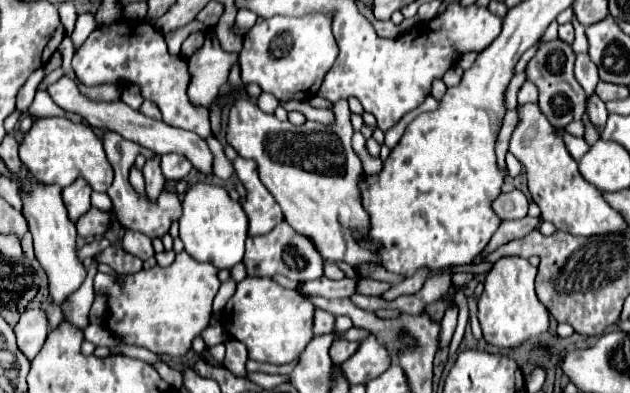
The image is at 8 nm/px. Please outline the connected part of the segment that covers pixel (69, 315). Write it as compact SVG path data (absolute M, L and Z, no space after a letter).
M92 260L89 267L89 274L85 278L85 282L81 284L81 288L77 292L73 292L63 304L61 304L61 310L63 310L63 316L67 322L71 322L73 326L77 328L87 328L89 324L89 310L91 310L91 304L93 304L93 298L95 298L95 292L93 292L93 276L98 272L98 263L96 260Z

